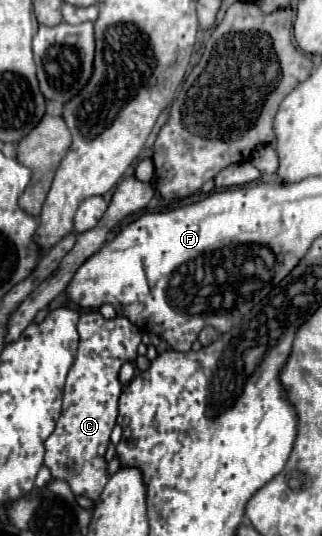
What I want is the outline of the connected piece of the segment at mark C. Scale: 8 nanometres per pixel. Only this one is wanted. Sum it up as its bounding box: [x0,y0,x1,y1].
[44,312,140,500]

